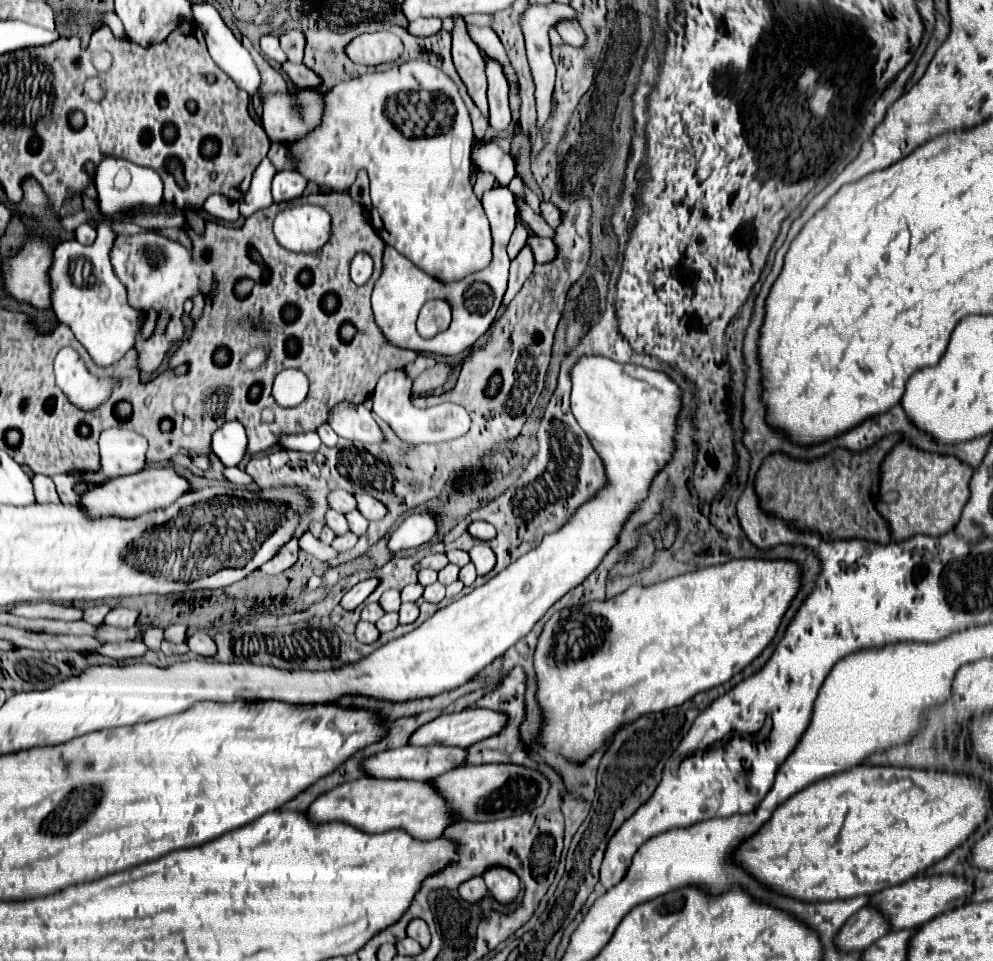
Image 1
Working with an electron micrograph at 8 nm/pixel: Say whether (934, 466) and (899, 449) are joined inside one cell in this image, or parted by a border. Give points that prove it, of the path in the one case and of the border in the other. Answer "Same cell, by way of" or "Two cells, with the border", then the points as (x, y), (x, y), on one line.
Same cell, by way of (918, 457)

